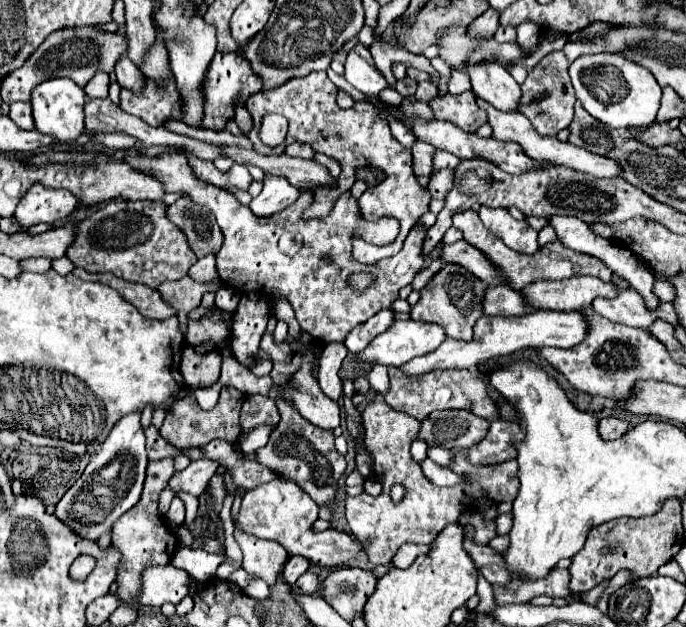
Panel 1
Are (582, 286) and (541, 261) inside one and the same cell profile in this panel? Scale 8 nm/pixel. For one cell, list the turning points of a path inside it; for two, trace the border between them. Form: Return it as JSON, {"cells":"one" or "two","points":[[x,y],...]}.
{"cells":"two","points":[[521,290],[535,281],[545,279],[561,280],[573,275],[593,276],[603,281],[612,281]]}

